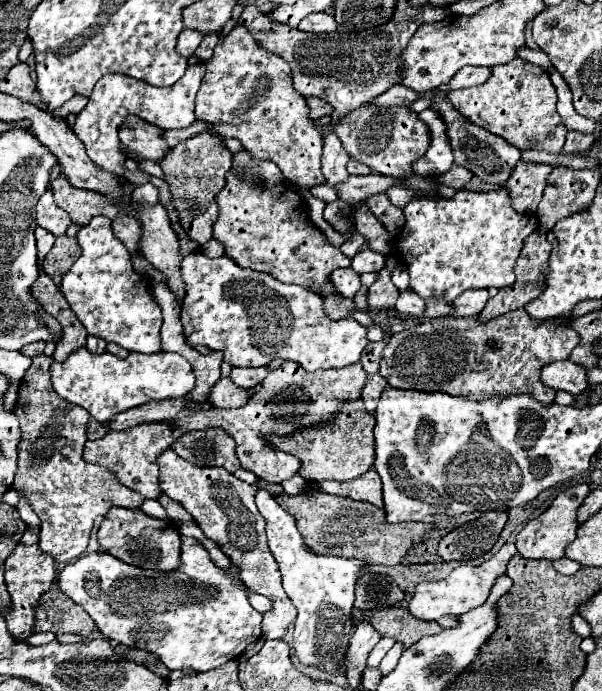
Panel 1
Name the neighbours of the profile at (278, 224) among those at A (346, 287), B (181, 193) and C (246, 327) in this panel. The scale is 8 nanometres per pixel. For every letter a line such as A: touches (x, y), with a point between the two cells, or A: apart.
A: touches (335, 286)
B: touches (217, 204)
C: touches (288, 283)

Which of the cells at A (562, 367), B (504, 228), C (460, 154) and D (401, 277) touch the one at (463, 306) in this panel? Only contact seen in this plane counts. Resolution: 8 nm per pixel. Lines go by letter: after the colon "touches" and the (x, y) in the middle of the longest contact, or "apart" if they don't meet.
A: apart
B: touches (467, 290)
C: apart
D: apart

